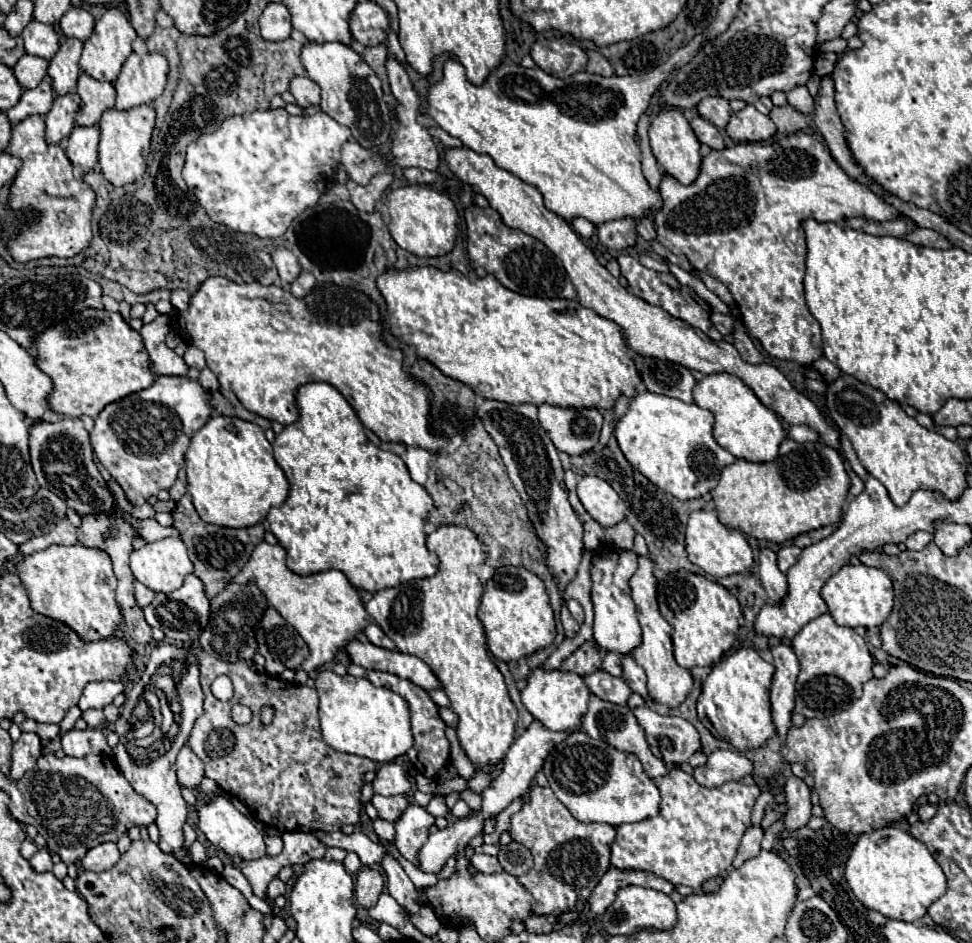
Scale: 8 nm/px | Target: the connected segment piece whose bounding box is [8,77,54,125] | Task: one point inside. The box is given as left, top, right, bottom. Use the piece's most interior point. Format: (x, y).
(39, 100)

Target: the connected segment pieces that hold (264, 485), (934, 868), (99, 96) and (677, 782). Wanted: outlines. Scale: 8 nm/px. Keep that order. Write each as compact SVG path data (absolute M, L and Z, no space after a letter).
M210 417L208 423L194 433L194 439L186 451L186 475L188 493L192 495L198 515L206 523L222 527L250 527L260 523L272 507L280 507L286 501L290 489L284 471L272 457L272 445L264 437L264 429L238 417Z
M882 827L860 835L846 861L844 877L864 907L908 923L926 915L926 909L946 893L946 875L930 851L896 827Z
M80 73L78 77L78 95L82 97L82 107L76 115L78 125L98 123L102 113L114 107L114 99L116 99L116 91L112 83L96 81L86 73Z
M672 767L670 773L662 777L662 781L658 781L658 789L662 795L660 813L642 823L620 825L616 829L610 865L622 871L650 871L674 885L688 885L696 891L700 889L702 881L716 875L726 875L732 869L732 859L736 855L740 839L750 827L750 815L756 799L760 797L760 787L758 785L746 787L740 781L730 781L730 783L724 783L722 787L708 789L698 785L692 775Z

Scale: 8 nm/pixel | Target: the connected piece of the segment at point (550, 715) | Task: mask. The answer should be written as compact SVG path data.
M534 669L528 677L528 685L522 691L522 703L532 713L534 719L538 719L546 729L550 731L578 731L582 727L582 715L586 715L590 699L590 689L576 673L564 673L564 671L544 671Z

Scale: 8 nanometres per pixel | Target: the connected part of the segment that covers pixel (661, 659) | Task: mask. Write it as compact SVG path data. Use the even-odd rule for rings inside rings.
M636 555L636 559L638 559L638 569L630 577L628 585L630 585L632 601L636 605L638 621L642 627L642 643L638 649L634 649L632 657L640 667L644 667L644 671L648 675L648 691L650 691L650 697L654 699L654 703L660 703L666 707L678 707L692 689L692 675L688 669L684 669L676 663L674 653L672 653L670 623L660 615L658 601L656 601L656 577L654 577L656 563L650 555Z

